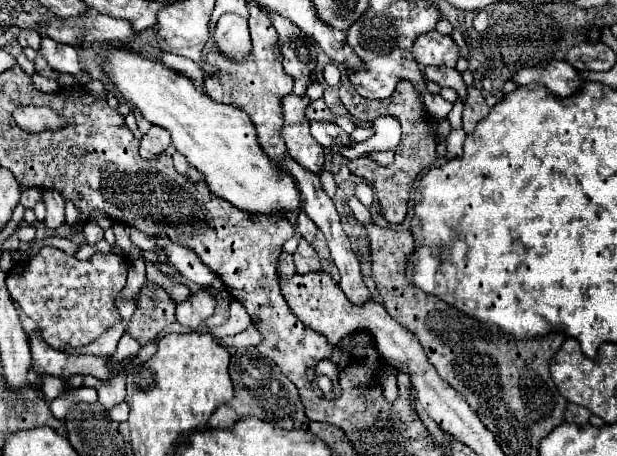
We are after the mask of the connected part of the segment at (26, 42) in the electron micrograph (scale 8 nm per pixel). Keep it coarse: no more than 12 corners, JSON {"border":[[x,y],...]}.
{"border":[[24,30],[18,36],[22,48],[40,48],[42,36],[36,30]]}

